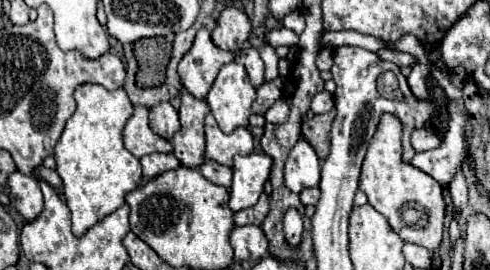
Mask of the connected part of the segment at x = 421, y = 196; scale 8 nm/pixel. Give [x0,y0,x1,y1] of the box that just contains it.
[359,115,445,251]

